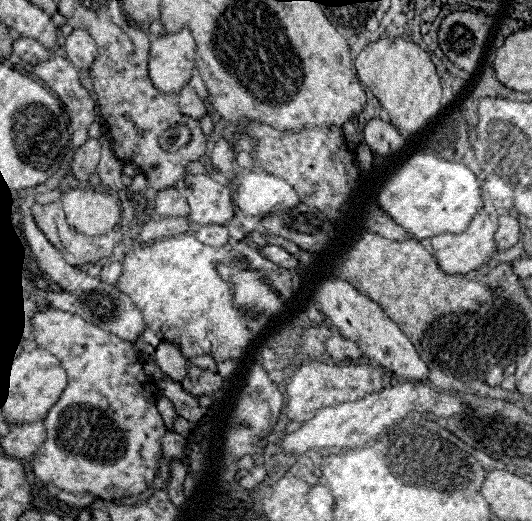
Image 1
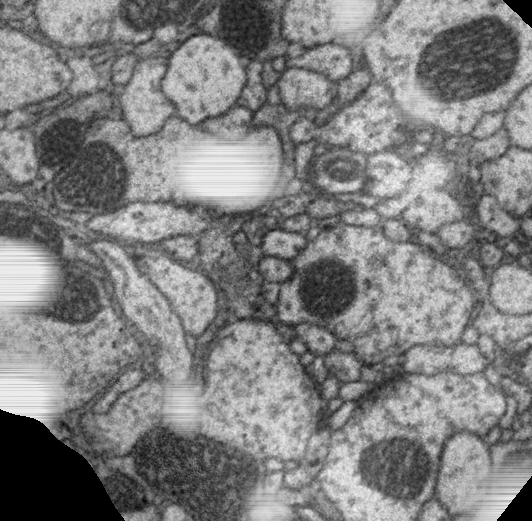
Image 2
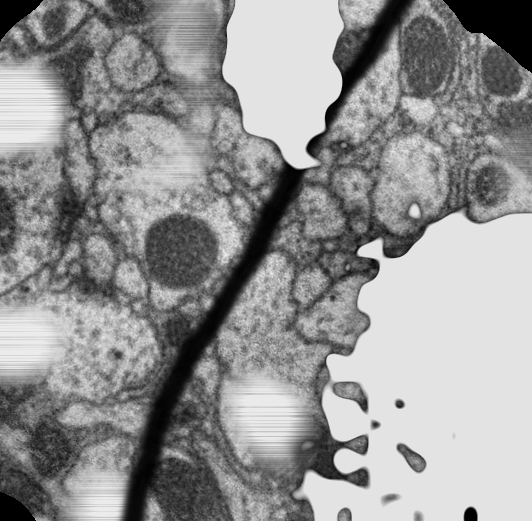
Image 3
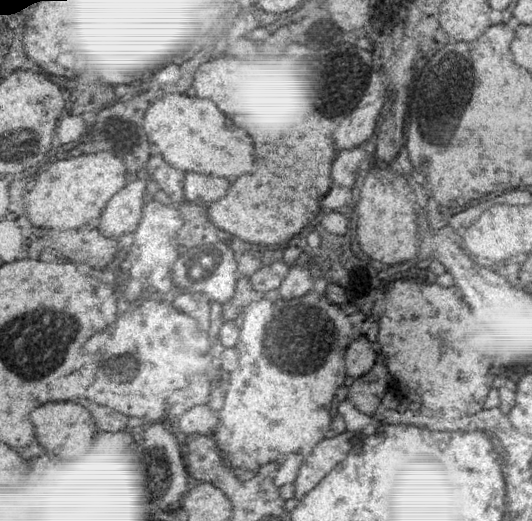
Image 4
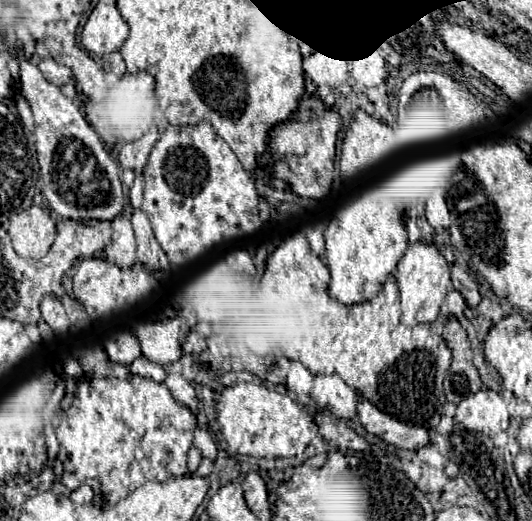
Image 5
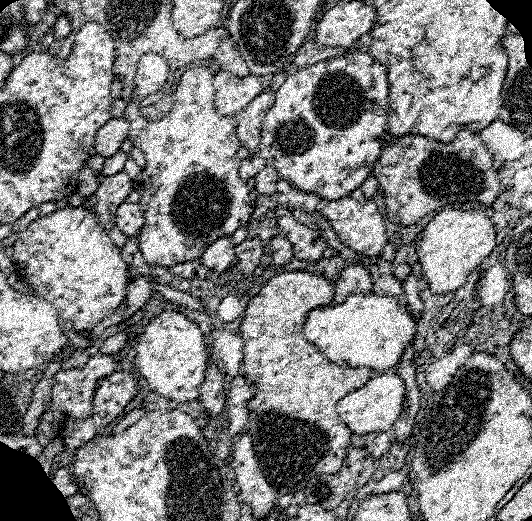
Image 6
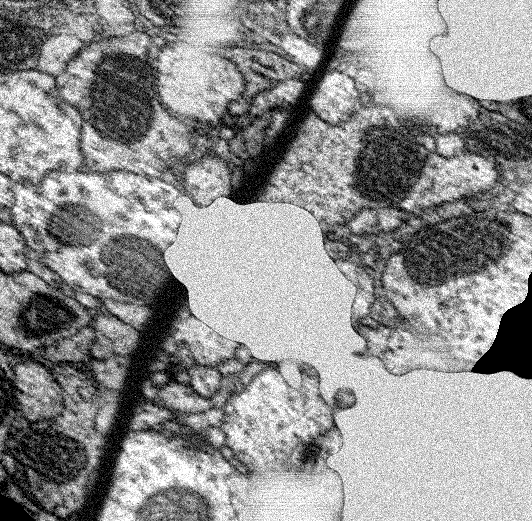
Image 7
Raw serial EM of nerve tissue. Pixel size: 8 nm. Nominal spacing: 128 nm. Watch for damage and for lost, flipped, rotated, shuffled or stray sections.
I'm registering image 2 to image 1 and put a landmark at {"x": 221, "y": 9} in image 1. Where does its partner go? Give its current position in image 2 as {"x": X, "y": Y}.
{"x": 522, "y": 44}

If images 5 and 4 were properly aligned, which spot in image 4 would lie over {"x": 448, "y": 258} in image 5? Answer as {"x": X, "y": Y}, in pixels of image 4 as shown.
{"x": 207, "y": 60}

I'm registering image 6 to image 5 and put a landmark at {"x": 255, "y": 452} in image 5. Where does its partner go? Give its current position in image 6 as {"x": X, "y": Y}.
{"x": 146, "y": 369}

